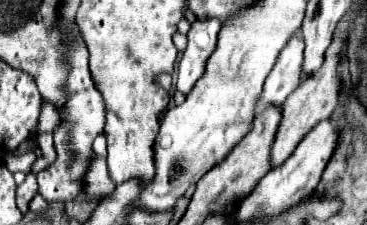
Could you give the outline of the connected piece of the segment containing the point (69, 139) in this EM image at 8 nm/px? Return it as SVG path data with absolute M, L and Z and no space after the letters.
M76 40L72 50L70 50L70 74L68 74L68 86L66 92L70 96L68 106L66 106L66 120L58 126L54 132L54 146L58 152L58 158L52 166L44 168L42 172L36 174L38 178L38 194L46 200L56 200L56 202L70 202L74 196L82 192L82 174L86 172L88 160L92 156L92 142L98 134L104 130L104 100L100 92L96 90L90 70L88 70L88 48L84 40Z

